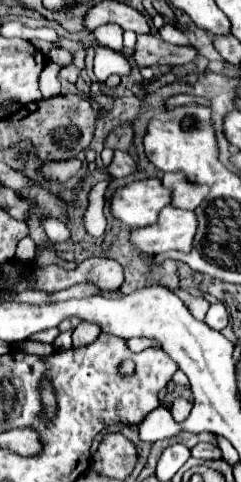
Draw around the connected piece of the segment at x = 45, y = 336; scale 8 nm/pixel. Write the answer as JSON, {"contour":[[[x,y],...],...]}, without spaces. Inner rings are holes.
{"contour":[[[48,328],[48,330],[42,330],[42,332],[36,332],[34,336],[30,336],[28,340],[34,340],[34,342],[44,342],[44,344],[52,344],[54,338],[60,334],[58,328]]]}

